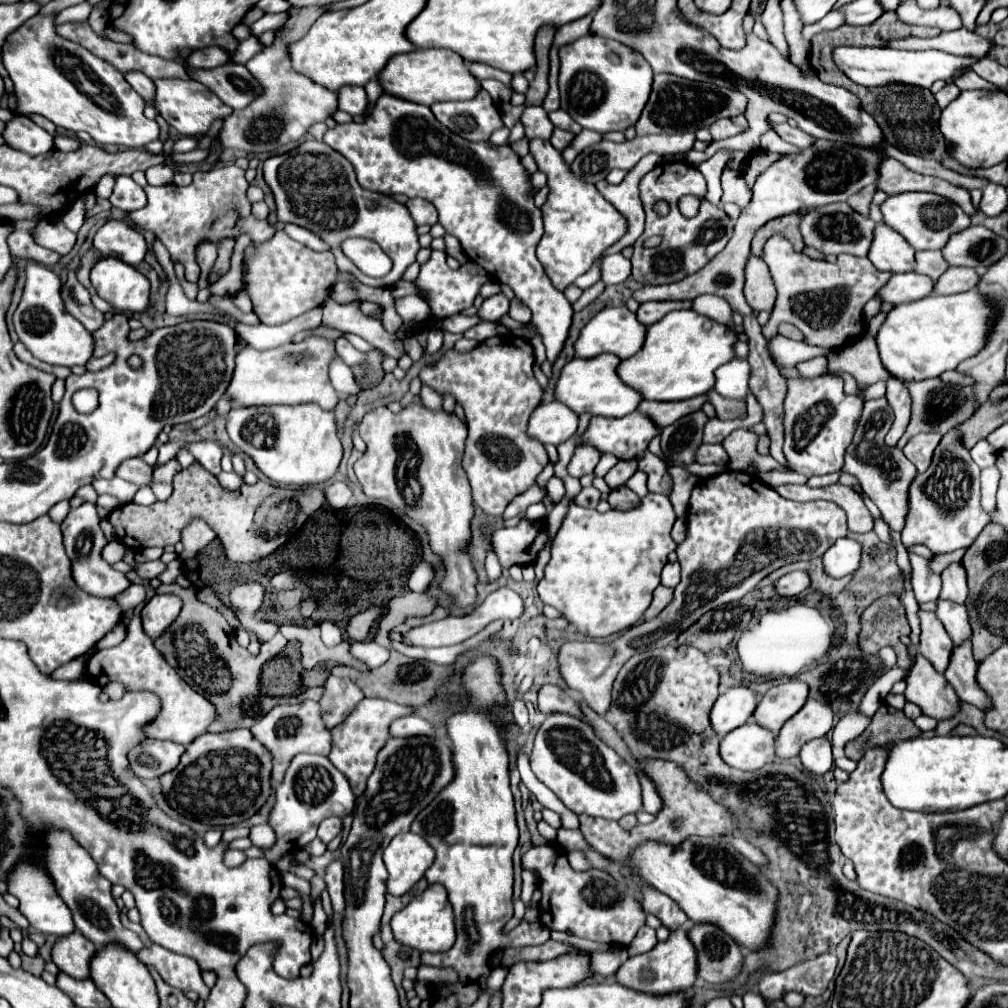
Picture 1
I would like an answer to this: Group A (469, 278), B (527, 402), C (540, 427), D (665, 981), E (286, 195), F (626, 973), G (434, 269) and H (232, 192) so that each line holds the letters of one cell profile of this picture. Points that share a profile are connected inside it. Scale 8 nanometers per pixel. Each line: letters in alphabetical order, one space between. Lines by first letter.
A G
B
C
D F
E
H

